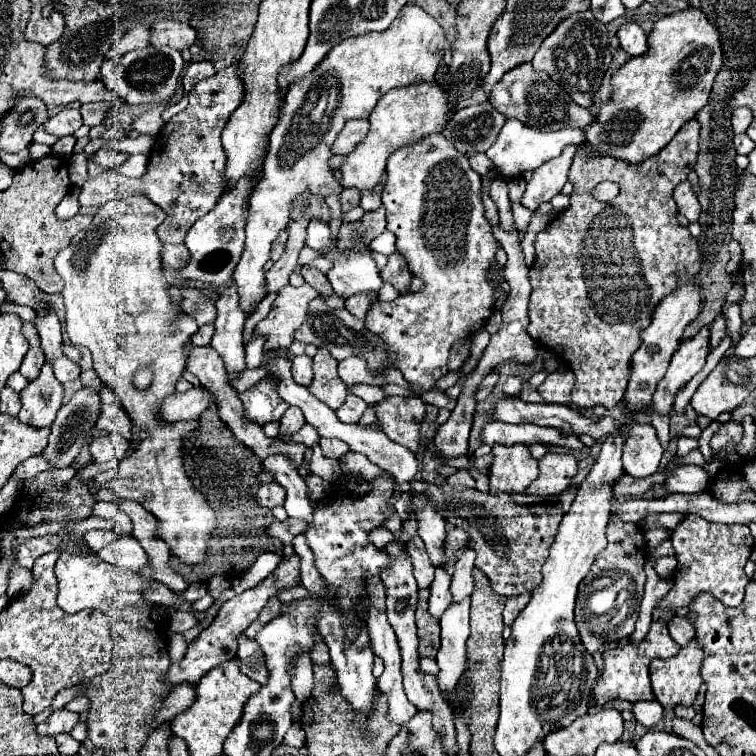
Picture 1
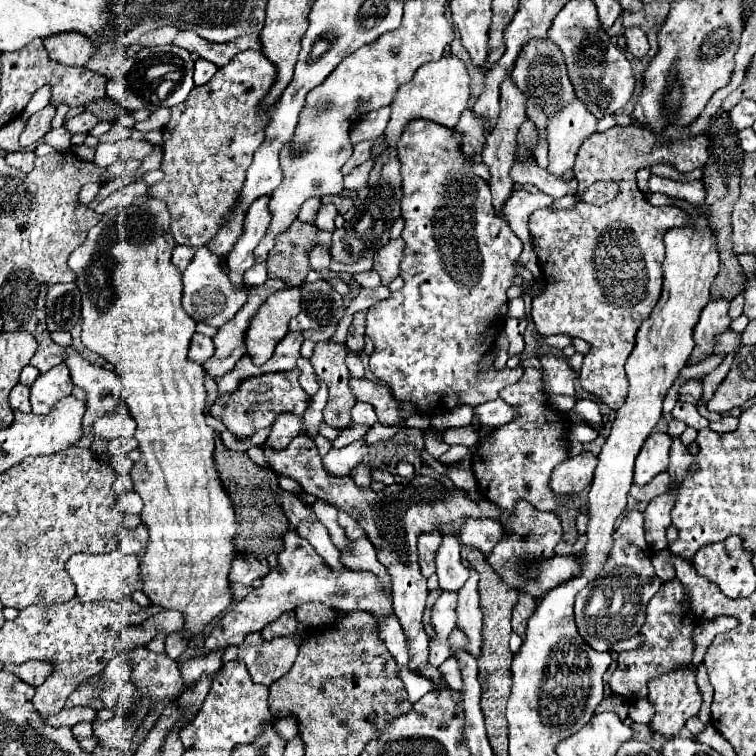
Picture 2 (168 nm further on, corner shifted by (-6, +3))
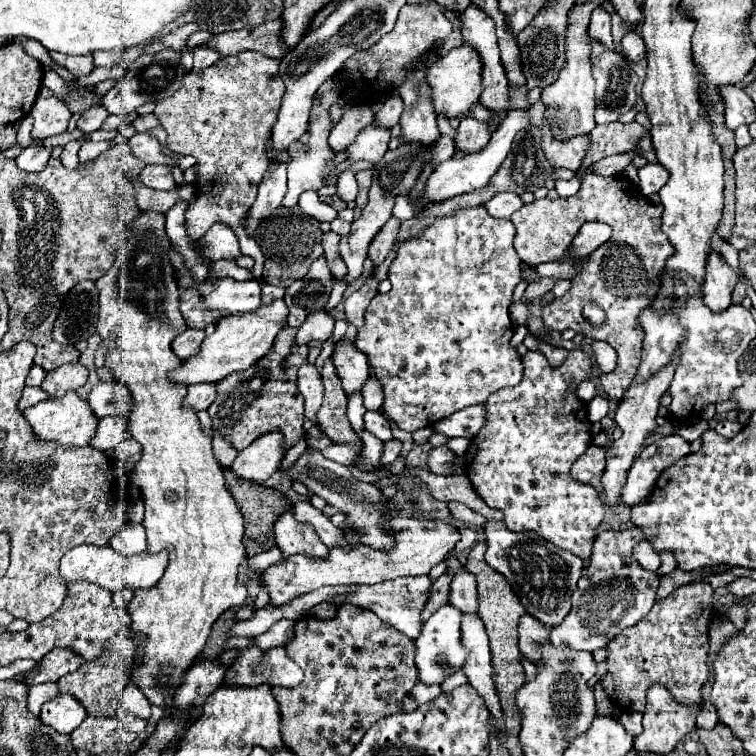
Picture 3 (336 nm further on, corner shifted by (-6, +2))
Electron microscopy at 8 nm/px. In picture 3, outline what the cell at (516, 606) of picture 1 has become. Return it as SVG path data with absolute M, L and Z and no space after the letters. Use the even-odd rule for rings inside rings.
M524 614L520 618L518 626L518 636L520 636L520 652L526 660L538 664L542 658L542 646L550 642L550 630L538 622L534 616Z

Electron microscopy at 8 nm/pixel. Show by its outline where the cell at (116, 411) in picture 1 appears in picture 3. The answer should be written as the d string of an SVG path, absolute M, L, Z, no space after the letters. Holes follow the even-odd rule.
M110 416L110 418L100 420L96 436L90 440L90 446L104 452L104 450L116 448L126 438L130 438L128 420L122 418L122 416Z

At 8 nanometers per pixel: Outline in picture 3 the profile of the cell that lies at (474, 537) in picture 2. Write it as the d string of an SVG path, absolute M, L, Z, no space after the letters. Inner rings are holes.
M486 520L484 534L488 544L486 562L510 582L528 614L548 628L560 626L570 612L570 598L584 568L582 560L566 550L558 550L558 546L544 538L530 538L522 532L512 532L504 522Z

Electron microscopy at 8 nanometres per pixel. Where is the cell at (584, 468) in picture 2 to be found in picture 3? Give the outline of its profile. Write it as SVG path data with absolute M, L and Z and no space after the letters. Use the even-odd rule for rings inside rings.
M590 446L586 450L586 454L582 454L572 470L570 470L570 476L574 480L580 480L580 482L588 482L592 484L598 492L602 492L602 474L604 474L604 468L606 468L606 448L598 448L598 446Z

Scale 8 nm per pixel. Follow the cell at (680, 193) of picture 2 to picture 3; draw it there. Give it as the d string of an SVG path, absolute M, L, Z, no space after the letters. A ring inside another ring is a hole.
M648 162L646 166L638 168L638 178L640 178L640 190L644 196L650 196L658 192L670 178L668 170L662 164L652 164Z

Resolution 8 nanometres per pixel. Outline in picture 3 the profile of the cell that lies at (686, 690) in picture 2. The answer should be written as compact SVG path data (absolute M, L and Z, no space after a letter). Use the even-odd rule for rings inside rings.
M654 684L648 690L648 702L644 710L644 732L634 738L634 750L638 752L654 752L654 754L670 754L678 742L682 742L696 728L698 706L676 704L672 694L662 684Z

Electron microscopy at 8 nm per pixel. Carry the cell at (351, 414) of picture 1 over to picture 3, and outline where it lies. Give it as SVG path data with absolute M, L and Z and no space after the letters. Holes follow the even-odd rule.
M366 412L364 414L364 428L368 432L372 432L374 436L378 436L382 442L392 440L392 430L390 430L390 422L386 420L386 416L382 412Z

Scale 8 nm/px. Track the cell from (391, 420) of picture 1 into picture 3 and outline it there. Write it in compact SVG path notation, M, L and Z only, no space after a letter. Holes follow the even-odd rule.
M338 340L334 344L332 362L336 366L336 372L342 380L346 394L360 392L364 382L368 380L368 358L366 358L366 354L360 352L354 344L346 344L344 340Z

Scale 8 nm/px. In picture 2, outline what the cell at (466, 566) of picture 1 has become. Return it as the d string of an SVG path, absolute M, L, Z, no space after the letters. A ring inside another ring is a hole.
M470 569L470 577L466 585L458 591L458 627L464 629L464 633L470 639L468 651L478 657L480 655L480 645L482 645L482 611L480 611L480 595L478 595L478 573Z

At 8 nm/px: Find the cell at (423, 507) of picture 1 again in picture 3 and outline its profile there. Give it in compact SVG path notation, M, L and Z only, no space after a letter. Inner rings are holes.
M448 554L446 562L448 562L448 570L456 572L452 586L450 586L450 604L456 606L464 614L476 614L478 616L476 578L452 554Z

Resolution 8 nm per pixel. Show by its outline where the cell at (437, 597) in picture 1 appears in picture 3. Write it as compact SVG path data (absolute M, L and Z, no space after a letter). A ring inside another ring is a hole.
M446 604L438 612L434 612L422 628L420 638L416 640L416 668L420 682L424 684L442 684L448 676L458 672L466 662L466 648L460 638L460 618L462 614L454 610L454 606Z

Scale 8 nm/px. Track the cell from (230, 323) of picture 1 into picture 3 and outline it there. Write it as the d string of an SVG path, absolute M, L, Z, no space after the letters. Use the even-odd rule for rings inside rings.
M276 164L274 168L268 168L264 174L260 188L258 188L258 198L254 206L250 208L250 218L246 222L246 232L254 236L254 230L258 228L258 222L266 216L272 214L282 204L282 198L286 194L286 164Z

